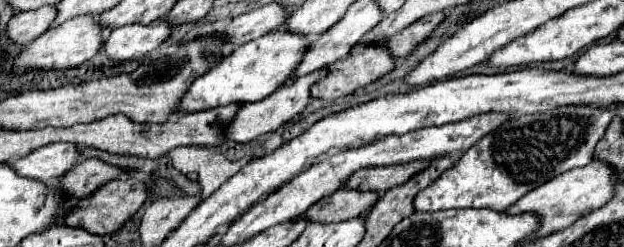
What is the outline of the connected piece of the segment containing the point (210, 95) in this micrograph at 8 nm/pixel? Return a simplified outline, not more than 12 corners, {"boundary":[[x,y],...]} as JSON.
{"boundary":[[279,29],[225,55],[185,113],[269,97],[313,39]]}

